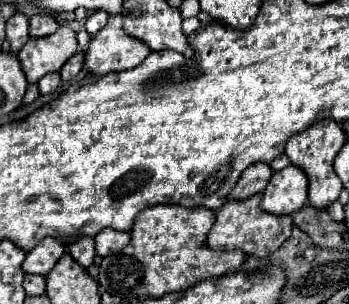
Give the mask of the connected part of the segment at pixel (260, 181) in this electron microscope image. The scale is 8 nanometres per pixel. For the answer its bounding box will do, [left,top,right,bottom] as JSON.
[228,164,272,200]

